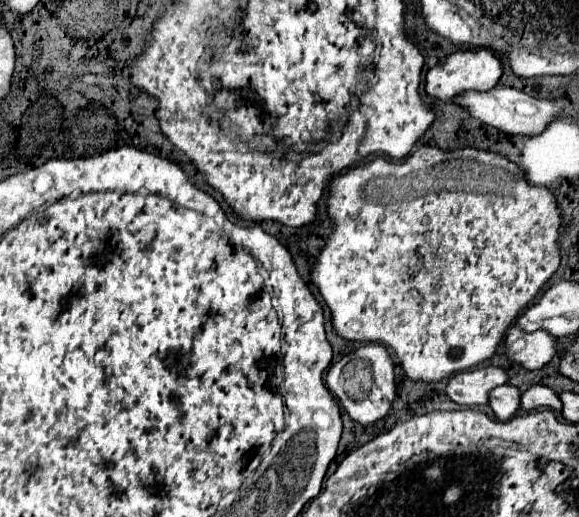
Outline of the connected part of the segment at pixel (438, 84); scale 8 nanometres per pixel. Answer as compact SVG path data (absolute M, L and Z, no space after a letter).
M466 49L466 51L456 51L442 59L436 67L432 67L426 75L426 91L432 97L450 101L452 97L464 93L464 91L490 91L496 87L496 83L502 77L502 61L492 49Z

